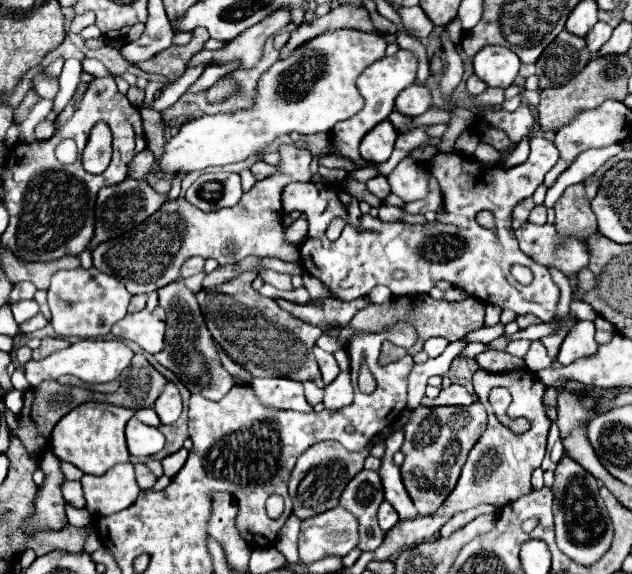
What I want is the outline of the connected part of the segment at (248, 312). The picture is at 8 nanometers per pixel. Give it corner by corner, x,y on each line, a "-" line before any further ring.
256,270
242,272
236,280
210,290
202,288
196,294
212,338
236,364
240,364
256,378
290,378
296,382
312,380
322,388
324,382
316,364
316,356
312,352
322,330
318,326
302,322
300,318
294,318
290,312
278,308
276,302
252,290
250,284
256,274

